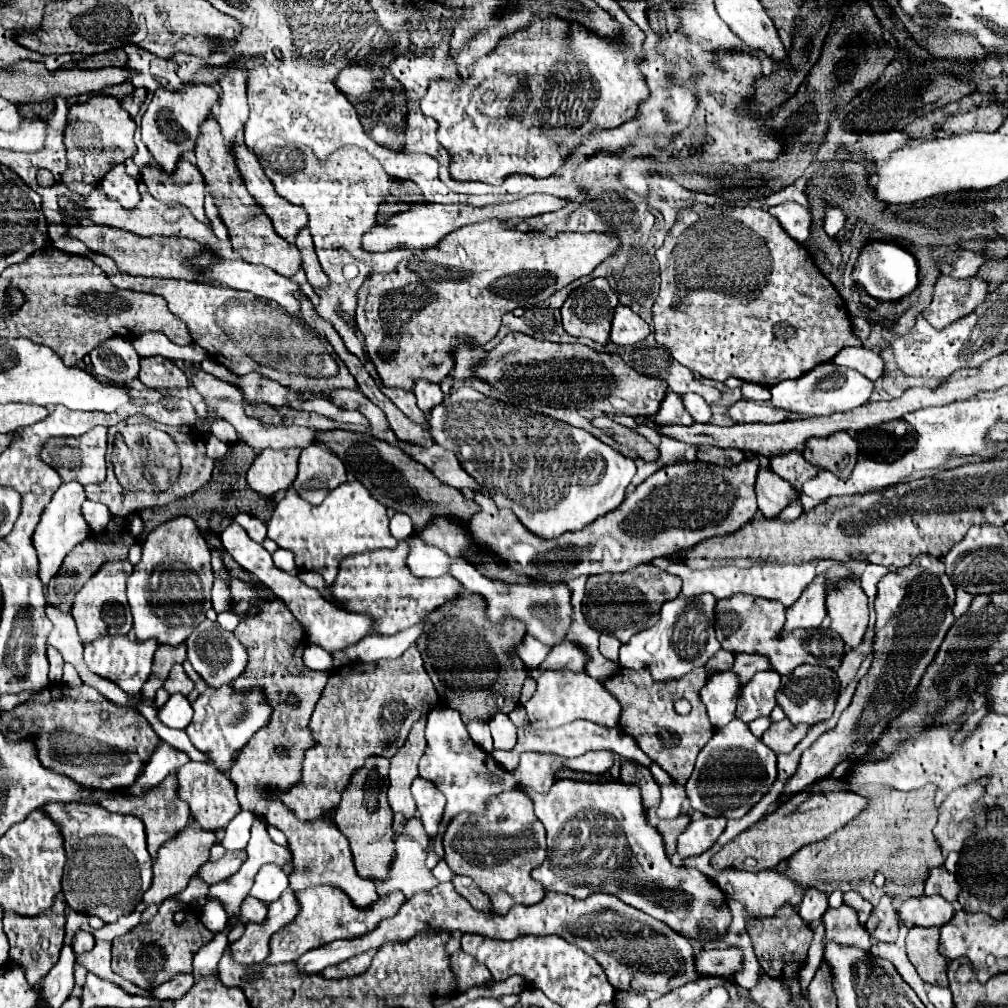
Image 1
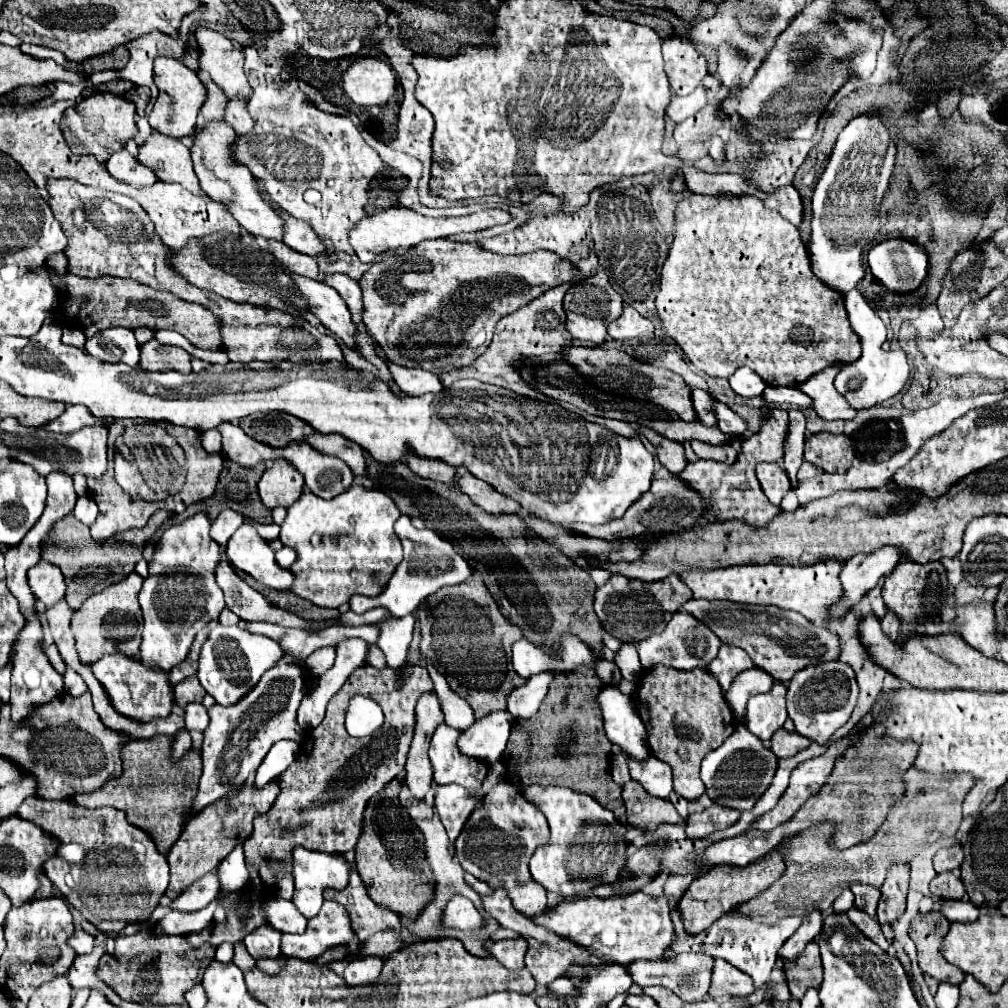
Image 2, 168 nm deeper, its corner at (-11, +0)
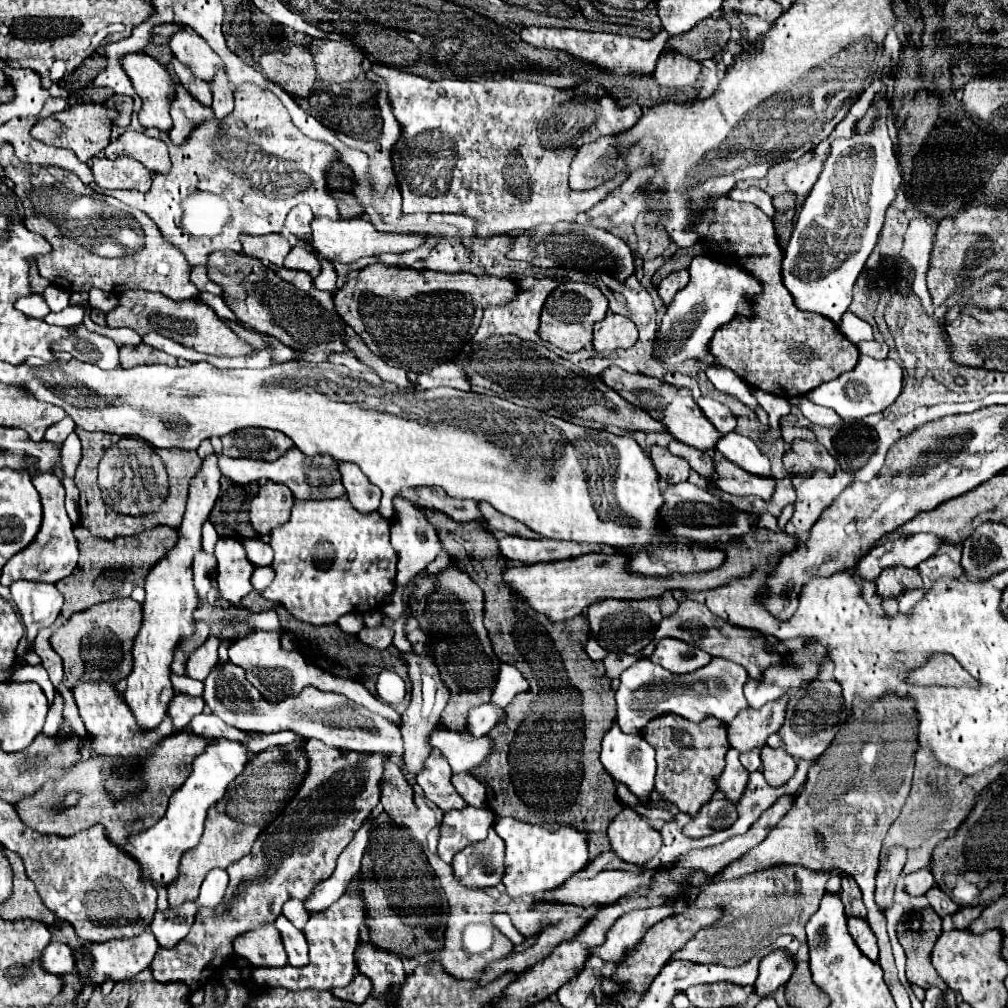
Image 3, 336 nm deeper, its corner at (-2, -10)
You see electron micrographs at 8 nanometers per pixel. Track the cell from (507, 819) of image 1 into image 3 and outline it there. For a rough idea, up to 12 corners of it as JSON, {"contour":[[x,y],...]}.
{"contour":[[504,840],[468,844],[452,860],[468,888],[496,886],[504,874]]}

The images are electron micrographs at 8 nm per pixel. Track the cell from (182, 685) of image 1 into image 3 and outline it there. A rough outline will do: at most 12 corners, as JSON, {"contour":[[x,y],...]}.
{"contour":[[176,694],[168,712],[176,730],[184,730],[192,716],[200,714],[200,696]]}

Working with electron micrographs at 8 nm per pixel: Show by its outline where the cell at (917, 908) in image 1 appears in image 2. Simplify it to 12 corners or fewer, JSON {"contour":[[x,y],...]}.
{"contour":[[945,900],[949,922],[975,922],[979,906],[969,900]]}

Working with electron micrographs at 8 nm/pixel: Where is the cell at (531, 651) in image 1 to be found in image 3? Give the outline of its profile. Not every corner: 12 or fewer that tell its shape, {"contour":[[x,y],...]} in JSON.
{"contour":[[502,664],[492,704],[504,708],[528,690],[528,680],[512,664]]}

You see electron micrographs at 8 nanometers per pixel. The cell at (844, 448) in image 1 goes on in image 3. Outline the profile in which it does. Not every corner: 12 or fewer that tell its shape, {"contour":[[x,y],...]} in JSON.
{"contour":[[798,438],[784,454],[794,476],[832,476],[836,460],[822,444]]}

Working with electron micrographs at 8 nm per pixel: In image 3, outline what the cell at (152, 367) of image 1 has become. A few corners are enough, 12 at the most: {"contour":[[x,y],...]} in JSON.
{"contour":[[146,344],[122,346],[120,366],[176,366],[176,358]]}

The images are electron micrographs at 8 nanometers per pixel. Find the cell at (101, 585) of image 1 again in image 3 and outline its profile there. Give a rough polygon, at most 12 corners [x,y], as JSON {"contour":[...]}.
{"contour":[[100,602],[52,634],[64,684],[132,672],[142,606]]}

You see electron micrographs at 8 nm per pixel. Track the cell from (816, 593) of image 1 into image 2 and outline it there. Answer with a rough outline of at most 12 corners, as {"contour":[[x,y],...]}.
{"contour":[[893,546],[857,554],[843,564],[839,616],[855,606],[903,550]]}

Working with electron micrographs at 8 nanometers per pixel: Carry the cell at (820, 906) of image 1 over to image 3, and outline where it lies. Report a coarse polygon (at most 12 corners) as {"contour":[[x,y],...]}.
{"contour":[[784,950],[760,960],[756,994],[786,984],[796,962]]}

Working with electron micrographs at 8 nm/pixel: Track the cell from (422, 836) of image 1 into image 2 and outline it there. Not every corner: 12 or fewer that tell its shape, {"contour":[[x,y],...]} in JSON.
{"contour":[[405,782],[399,802],[412,820],[430,820],[433,808],[411,796]]}

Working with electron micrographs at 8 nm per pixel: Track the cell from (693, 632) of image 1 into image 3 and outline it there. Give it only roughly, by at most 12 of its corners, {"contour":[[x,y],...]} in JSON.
{"contour":[[662,638],[650,660],[686,674],[712,656],[682,640]]}

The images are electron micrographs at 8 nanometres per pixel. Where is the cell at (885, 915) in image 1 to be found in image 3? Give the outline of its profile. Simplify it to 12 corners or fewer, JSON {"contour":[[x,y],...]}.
{"contour":[[894,848],[878,868],[876,904],[894,904],[894,888],[906,862],[906,848]]}

